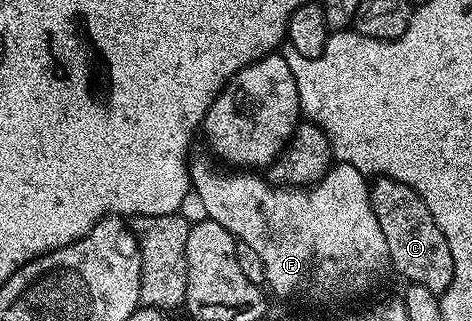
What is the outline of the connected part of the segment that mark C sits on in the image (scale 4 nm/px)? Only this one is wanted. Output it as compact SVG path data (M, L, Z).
M376 175L370 181L371 205L377 222L381 225L381 234L385 234L385 246L389 246L391 268L404 276L407 284L425 286L425 290L443 293L453 280L453 256L441 226L433 222L429 206L405 182L397 182L388 176Z

